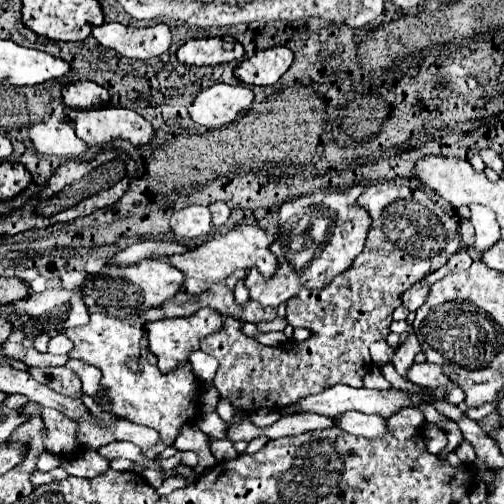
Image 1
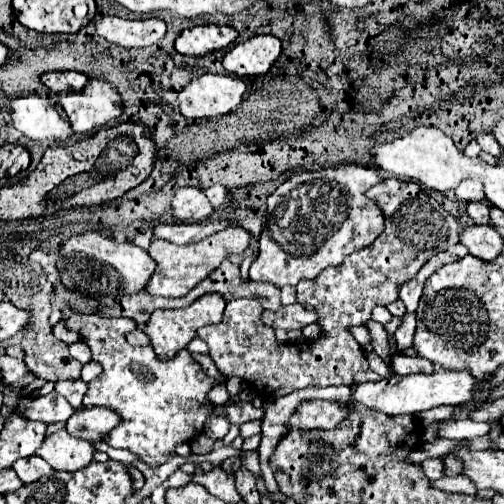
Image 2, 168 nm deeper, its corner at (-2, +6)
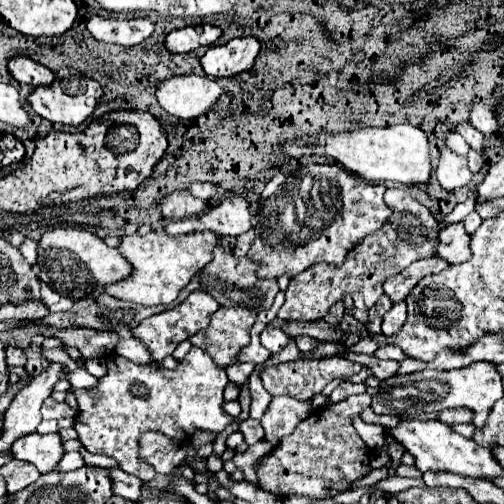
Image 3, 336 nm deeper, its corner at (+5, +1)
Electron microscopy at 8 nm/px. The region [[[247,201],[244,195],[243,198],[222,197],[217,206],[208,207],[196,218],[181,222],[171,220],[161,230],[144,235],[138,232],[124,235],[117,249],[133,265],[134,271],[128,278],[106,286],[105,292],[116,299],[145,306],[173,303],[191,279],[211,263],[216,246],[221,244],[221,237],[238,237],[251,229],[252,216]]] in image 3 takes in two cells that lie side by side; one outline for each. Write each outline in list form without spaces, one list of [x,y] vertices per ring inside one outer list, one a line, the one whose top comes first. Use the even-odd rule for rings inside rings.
[[[222,197],[221,202],[213,208],[208,207],[196,218],[184,219],[181,222],[168,221],[162,231],[171,238],[189,235],[206,230],[214,231],[218,236],[238,237],[252,226],[251,210],[246,197]]]
[[[162,230],[144,235],[138,232],[124,235],[117,249],[133,265],[134,271],[128,278],[106,286],[105,292],[116,299],[145,306],[173,303],[191,279],[211,263],[216,246],[221,244],[220,238],[216,232],[209,230],[179,238],[171,238]]]

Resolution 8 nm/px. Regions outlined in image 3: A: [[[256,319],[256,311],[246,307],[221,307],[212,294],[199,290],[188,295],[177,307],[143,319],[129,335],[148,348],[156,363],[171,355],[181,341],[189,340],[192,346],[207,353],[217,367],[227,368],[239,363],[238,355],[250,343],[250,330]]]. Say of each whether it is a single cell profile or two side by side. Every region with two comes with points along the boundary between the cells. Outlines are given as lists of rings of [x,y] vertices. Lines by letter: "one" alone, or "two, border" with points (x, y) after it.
A: two, border (220, 307), (210, 316), (209, 324), (192, 334), (189, 339)

